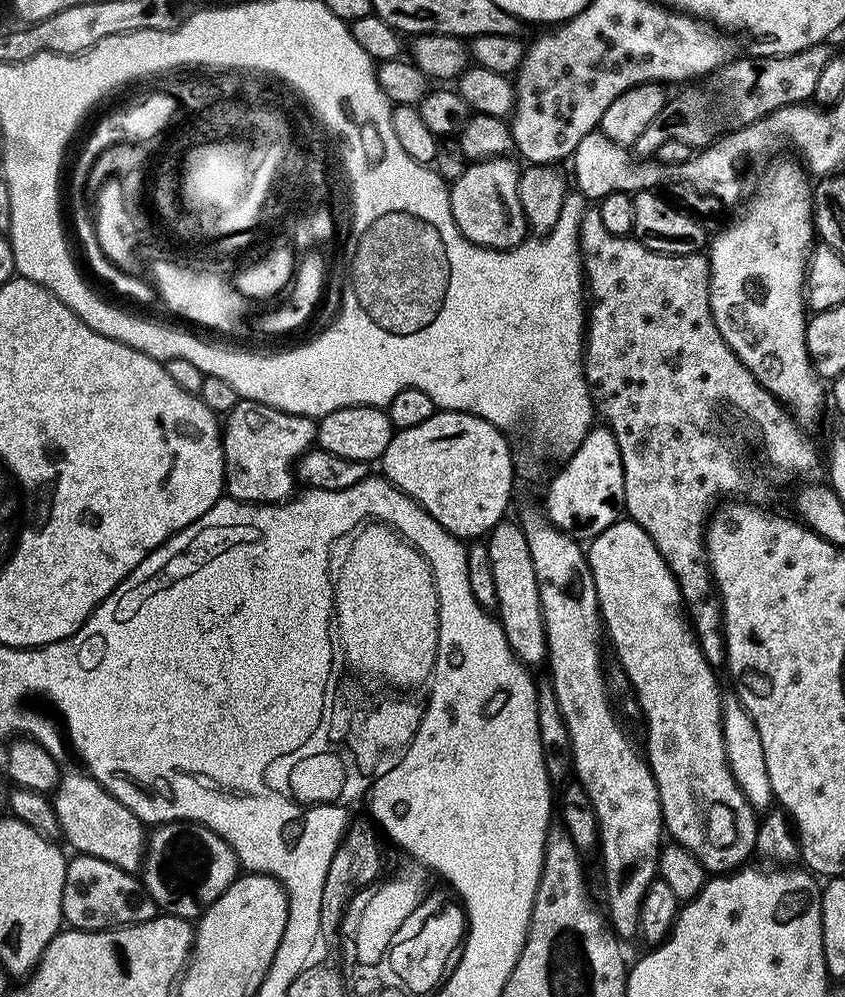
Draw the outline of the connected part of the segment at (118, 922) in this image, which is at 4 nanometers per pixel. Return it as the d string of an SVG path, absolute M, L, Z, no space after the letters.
M73 855L73 860L66 864L66 880L62 891L63 919L71 927L81 928L87 932L102 932L106 928L122 928L125 924L146 922L157 915L158 909L151 891L133 873L122 870L110 862L102 862L102 858L93 856Z

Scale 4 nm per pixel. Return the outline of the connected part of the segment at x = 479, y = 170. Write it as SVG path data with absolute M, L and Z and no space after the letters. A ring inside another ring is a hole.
M493 156L491 160L477 160L450 184L450 210L460 233L471 244L496 248L506 252L524 243L529 235L528 220L518 198L521 165L508 156Z

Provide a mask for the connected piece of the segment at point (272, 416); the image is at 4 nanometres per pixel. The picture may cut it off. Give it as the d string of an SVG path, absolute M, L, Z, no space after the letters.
M237 399L222 428L227 495L248 504L279 504L289 499L294 492L294 465L301 454L313 447L316 425L310 416L296 416L257 400Z

